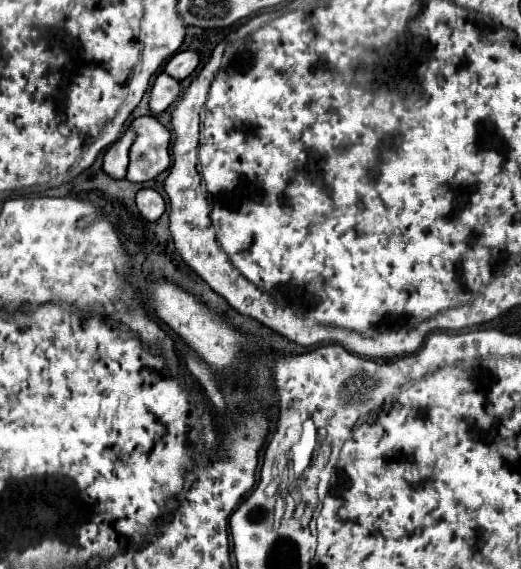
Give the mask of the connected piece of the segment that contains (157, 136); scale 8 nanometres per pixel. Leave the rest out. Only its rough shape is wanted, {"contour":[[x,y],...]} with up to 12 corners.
{"contour":[[136,118],[126,180],[146,182],[170,166],[170,132]]}

